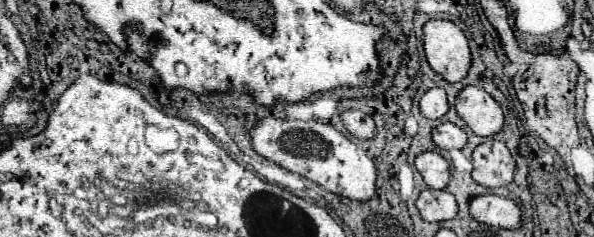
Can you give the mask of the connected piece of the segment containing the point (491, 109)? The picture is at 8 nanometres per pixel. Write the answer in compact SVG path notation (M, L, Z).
M466 86L456 96L456 114L476 136L494 136L504 126L500 104L478 86Z

